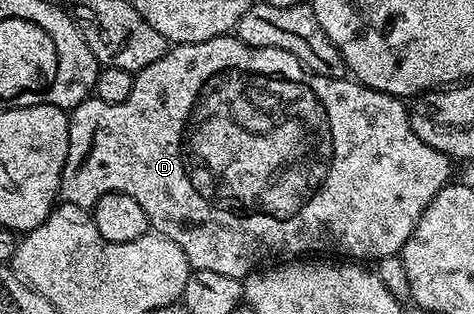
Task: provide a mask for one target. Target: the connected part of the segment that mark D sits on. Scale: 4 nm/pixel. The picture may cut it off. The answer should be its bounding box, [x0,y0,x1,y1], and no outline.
[60,33,452,279]

